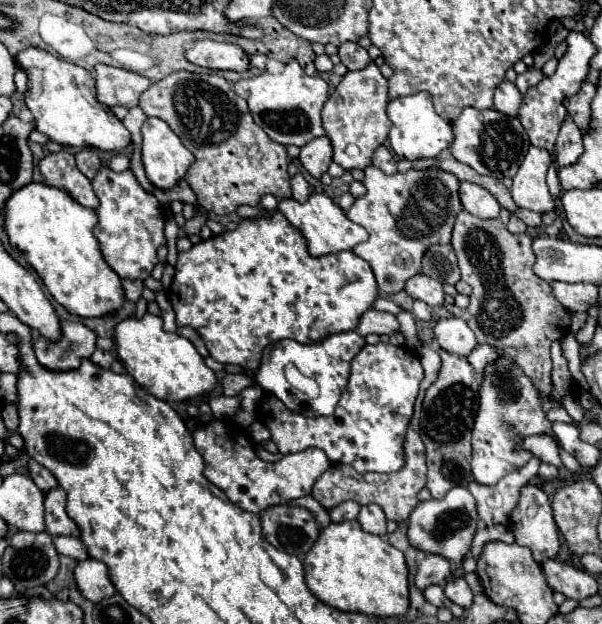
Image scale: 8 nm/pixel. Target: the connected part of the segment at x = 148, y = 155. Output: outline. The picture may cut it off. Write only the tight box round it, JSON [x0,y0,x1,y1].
[141,118,193,190]

